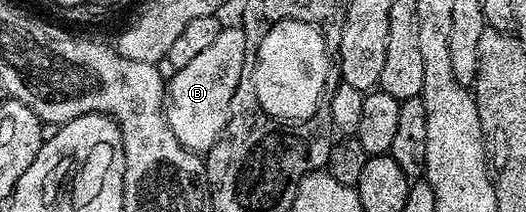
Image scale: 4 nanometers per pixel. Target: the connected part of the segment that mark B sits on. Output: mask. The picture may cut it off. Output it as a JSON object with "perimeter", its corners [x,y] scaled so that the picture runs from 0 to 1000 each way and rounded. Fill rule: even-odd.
{"perimeter":[[[420,127],[414,179],[394,236],[384,236],[354,311],[333,325],[316,396],[316,542],[331,651],[363,717],[394,726],[433,585],[437,481],[452,387],[466,373],[475,302],[475,231],[462,127]]]}

